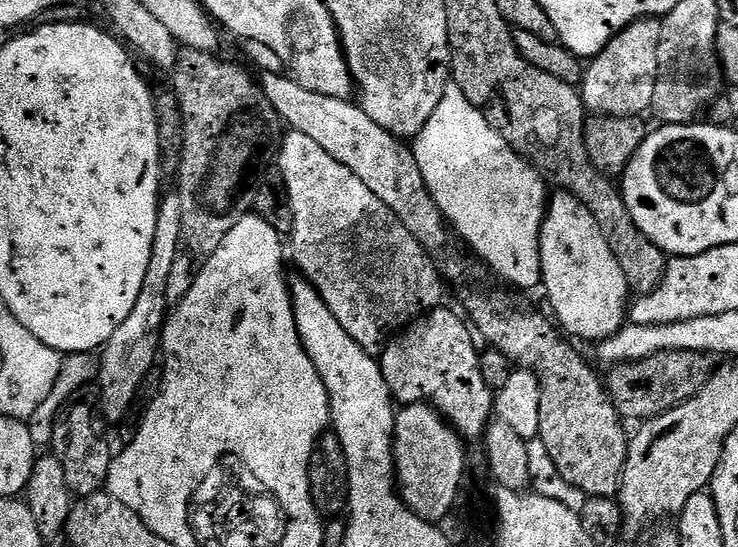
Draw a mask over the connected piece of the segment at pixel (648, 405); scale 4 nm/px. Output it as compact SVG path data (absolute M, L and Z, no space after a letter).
M666 350L650 358L618 364L606 376L608 396L614 402L618 414L625 421L643 422L674 410L682 402L694 398L714 371L713 357L707 352L694 350Z

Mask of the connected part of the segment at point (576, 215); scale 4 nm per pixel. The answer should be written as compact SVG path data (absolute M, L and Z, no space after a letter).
M560 190L549 199L540 231L540 269L544 275L542 292L548 295L552 303L551 315L569 337L577 341L599 342L608 340L624 327L630 312L630 289L626 274L622 274L622 266L618 266L618 258L614 258L594 214L590 214L590 210L586 210L586 206L582 206L582 202L578 202L571 192Z

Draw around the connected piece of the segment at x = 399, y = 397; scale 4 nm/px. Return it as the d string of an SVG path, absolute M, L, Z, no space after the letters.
M441 306L424 313L392 337L378 359L397 405L431 404L461 438L479 441L494 416L494 393L482 382L480 353L474 348L465 317L457 312Z

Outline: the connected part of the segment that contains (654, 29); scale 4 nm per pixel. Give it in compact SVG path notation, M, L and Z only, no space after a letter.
M645 18L628 24L608 43L598 55L591 57L584 70L584 83L579 85L580 99L589 113L597 116L638 116L643 117L652 106L654 86L658 78L658 46L662 38L661 21Z

